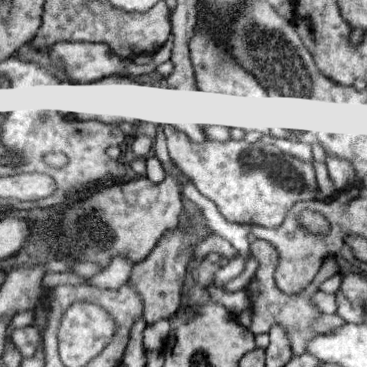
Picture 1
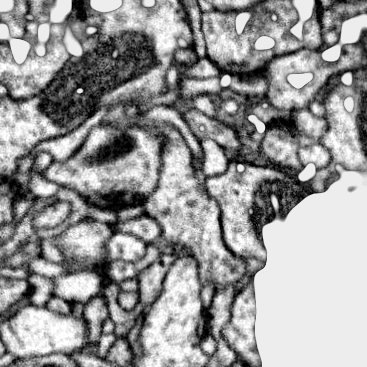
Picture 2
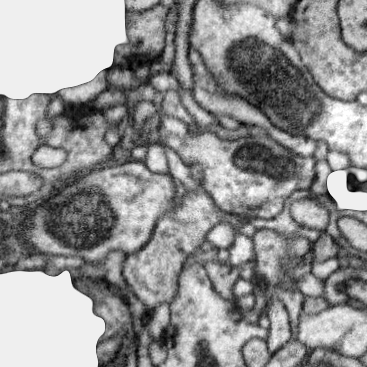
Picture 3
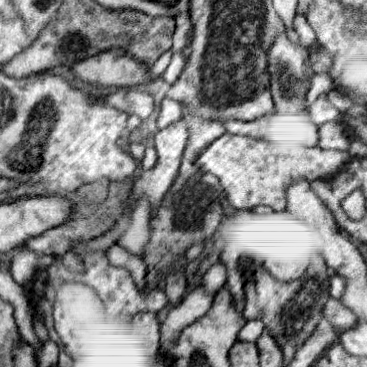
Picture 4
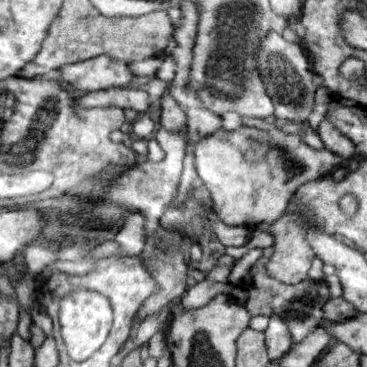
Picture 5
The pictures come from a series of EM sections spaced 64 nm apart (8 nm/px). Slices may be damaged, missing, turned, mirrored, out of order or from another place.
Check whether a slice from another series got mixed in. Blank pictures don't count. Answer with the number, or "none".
none

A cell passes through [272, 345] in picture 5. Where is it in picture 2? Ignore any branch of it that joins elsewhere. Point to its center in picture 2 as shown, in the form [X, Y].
[95, 312]

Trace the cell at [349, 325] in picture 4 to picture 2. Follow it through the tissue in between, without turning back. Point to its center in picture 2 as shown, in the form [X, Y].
[59, 306]

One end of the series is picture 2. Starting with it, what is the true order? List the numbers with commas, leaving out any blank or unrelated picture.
2, 3, 1, 5, 4

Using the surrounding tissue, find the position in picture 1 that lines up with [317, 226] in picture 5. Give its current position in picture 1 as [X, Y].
[321, 243]

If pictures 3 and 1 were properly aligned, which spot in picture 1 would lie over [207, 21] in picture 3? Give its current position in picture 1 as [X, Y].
[206, 11]

